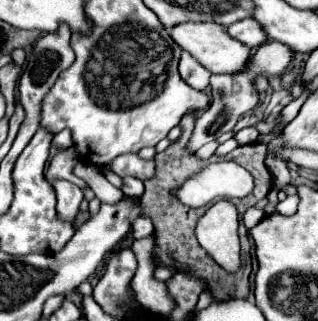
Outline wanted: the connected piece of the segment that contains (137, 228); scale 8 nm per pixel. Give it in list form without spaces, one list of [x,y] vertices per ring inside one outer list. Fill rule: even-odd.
[[[138,217],[132,225],[132,235],[134,239],[142,239],[142,237],[148,237],[154,233],[154,225],[152,225],[152,219],[150,217]]]

